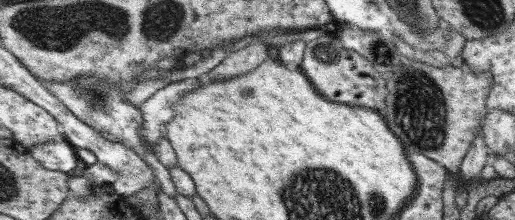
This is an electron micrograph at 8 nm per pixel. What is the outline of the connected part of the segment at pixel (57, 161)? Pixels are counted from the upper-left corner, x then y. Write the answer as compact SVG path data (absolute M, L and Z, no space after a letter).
M55 139L55 141L47 141L47 143L37 143L37 145L27 145L29 153L39 161L43 163L47 169L51 171L57 171L57 173L69 173L69 191L71 195L89 195L95 191L97 183L93 183L91 179L87 177L81 177L77 175L73 169L77 169L79 165L79 155L77 155L77 149L65 141L65 139Z

